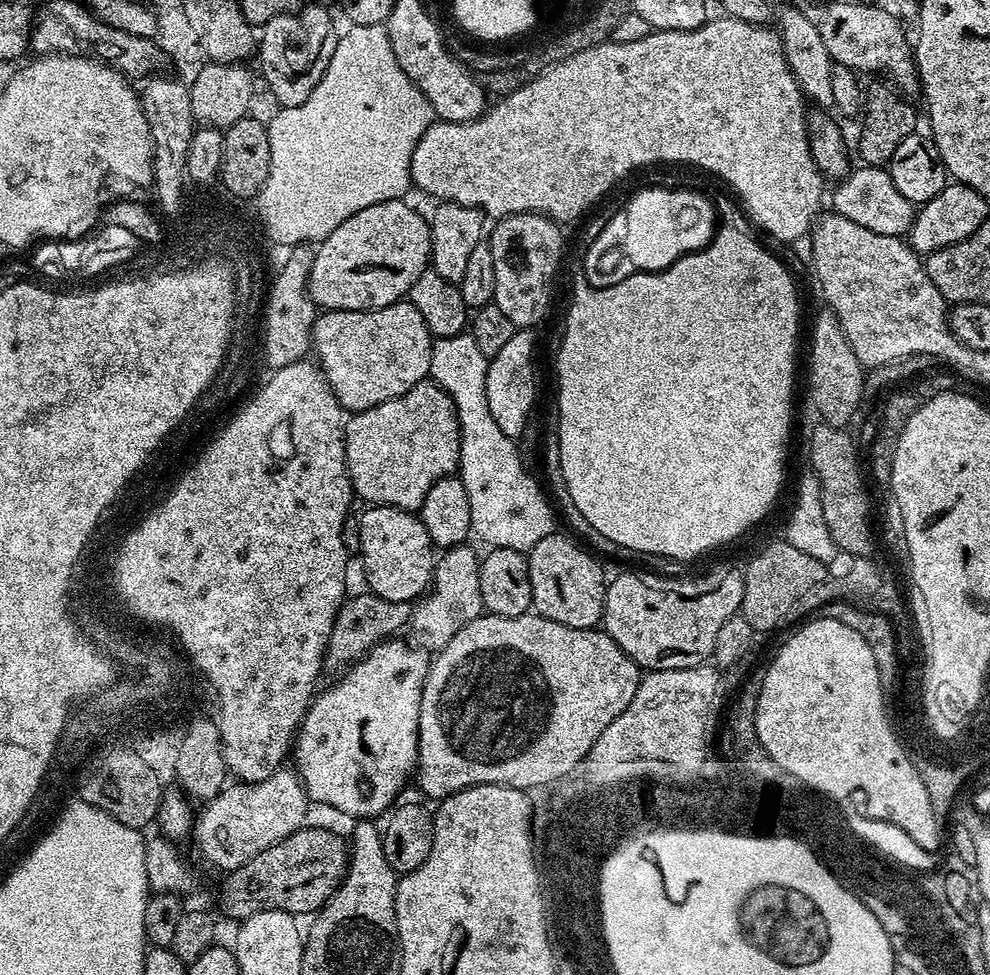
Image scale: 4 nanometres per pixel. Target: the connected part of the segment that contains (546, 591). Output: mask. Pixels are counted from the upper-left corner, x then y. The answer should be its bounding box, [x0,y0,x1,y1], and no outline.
[526,530,606,628]

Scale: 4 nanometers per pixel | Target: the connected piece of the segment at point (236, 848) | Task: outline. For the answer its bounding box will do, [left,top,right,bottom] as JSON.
[194,770,309,873]

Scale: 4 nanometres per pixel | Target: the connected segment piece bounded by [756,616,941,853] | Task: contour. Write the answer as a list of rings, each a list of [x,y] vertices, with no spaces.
[[[824,616],[821,620],[814,619],[816,618],[801,623],[795,629],[797,632],[777,650],[776,657],[769,662],[768,668],[763,669],[762,690],[756,695],[756,733],[758,734],[758,742],[769,756],[778,762],[783,762],[785,768],[792,768],[795,775],[803,777],[805,781],[812,785],[817,785],[820,790],[840,792],[851,798],[856,796],[855,792],[865,792],[868,795],[866,815],[871,820],[890,822],[894,826],[906,830],[906,834],[910,834],[910,838],[914,838],[914,842],[918,842],[918,846],[922,846],[922,850],[935,853],[937,851],[936,847],[940,844],[941,821],[932,812],[930,797],[926,794],[926,788],[922,784],[922,779],[919,778],[918,770],[911,764],[907,750],[901,744],[897,736],[897,729],[885,708],[886,695],[879,682],[878,662],[874,662],[874,654],[870,651],[870,646],[866,646],[864,639],[855,630],[850,630],[850,626],[843,619],[835,620],[832,616]]]

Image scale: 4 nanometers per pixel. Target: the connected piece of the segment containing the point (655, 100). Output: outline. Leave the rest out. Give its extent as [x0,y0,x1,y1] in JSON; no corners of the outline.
[412,18,825,240]

